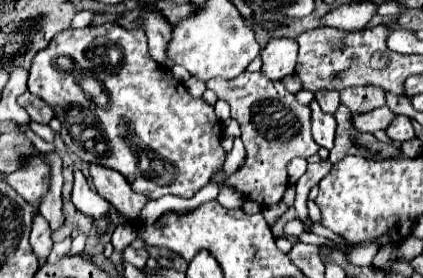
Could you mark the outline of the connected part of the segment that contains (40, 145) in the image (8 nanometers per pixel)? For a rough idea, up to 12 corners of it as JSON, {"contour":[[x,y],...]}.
{"contour":[[29,125],[19,126],[40,153],[54,152],[53,143],[47,143],[38,137]]}

